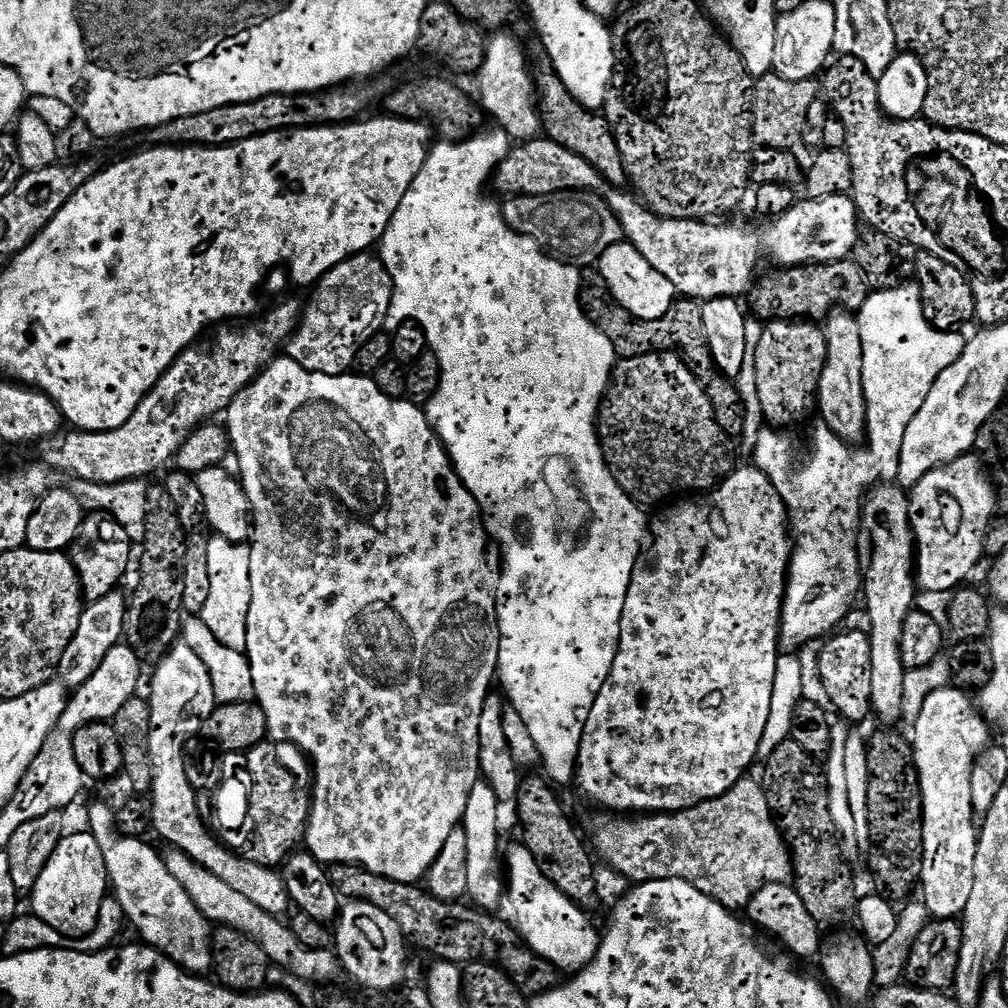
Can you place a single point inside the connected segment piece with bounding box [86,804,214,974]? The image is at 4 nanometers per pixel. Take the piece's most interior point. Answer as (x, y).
(165, 917)

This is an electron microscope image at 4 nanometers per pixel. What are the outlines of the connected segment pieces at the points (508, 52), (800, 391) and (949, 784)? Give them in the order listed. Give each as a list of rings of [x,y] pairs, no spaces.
[[[496,34],[493,35],[496,36],[493,40],[491,37],[487,41],[486,58],[478,73],[478,79],[480,79],[480,100],[478,96],[478,104],[487,115],[489,112],[496,119],[495,127],[499,131],[505,132],[513,141],[535,140],[542,132],[540,106],[538,103],[538,84],[534,79],[533,69],[532,72],[528,69],[528,56],[524,53],[523,46],[514,37],[504,35],[508,34]]]
[[[773,320],[763,325],[758,341],[755,369],[757,370],[758,397],[764,411],[764,419],[769,425],[796,424],[808,411],[813,411],[816,391],[826,362],[826,340],[824,329],[819,323],[802,320]]]
[[[955,686],[934,690],[922,706],[922,714],[914,722],[916,737],[910,743],[916,754],[916,769],[920,775],[920,793],[924,799],[924,865],[920,875],[920,884],[924,896],[922,903],[928,908],[929,917],[937,920],[951,920],[963,917],[966,902],[970,902],[970,893],[974,891],[974,854],[978,824],[974,819],[972,799],[970,798],[970,770],[981,752],[989,747],[988,731],[990,725],[980,715],[973,697],[967,691]]]

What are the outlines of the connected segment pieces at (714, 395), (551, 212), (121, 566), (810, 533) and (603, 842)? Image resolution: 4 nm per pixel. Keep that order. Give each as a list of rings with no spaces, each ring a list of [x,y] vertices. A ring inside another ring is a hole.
[[[598,270],[583,273],[580,281],[580,305],[589,322],[596,325],[610,338],[617,357],[645,356],[651,352],[677,352],[685,364],[707,392],[712,409],[716,411],[717,422],[724,427],[729,437],[740,438],[743,434],[743,406],[740,403],[739,390],[729,377],[721,376],[712,360],[710,346],[706,342],[706,326],[702,326],[702,307],[694,299],[680,298],[672,309],[657,320],[639,320],[632,316],[621,304],[612,301],[612,291]]]
[[[592,191],[558,192],[551,196],[514,196],[503,201],[502,211],[504,221],[514,231],[532,237],[537,244],[543,246],[549,253],[577,266],[595,265],[605,250],[625,239],[624,232],[620,228],[619,218],[611,212],[610,206],[602,195]]]
[[[102,512],[85,515],[82,526],[76,535],[76,541],[70,549],[72,565],[80,579],[80,590],[85,601],[91,602],[105,598],[111,592],[121,587],[120,579],[128,568],[128,563],[134,560],[134,541],[130,534],[112,516],[105,516]]]
[[[912,282],[900,284],[890,290],[873,291],[860,308],[858,319],[862,334],[862,386],[868,415],[868,452],[852,453],[851,443],[839,440],[831,430],[820,426],[812,436],[812,449],[808,452],[808,461],[801,468],[796,468],[792,444],[780,430],[763,431],[754,453],[755,467],[759,468],[762,474],[766,474],[766,478],[770,478],[774,490],[778,490],[780,500],[787,509],[786,520],[790,525],[791,539],[794,541],[790,548],[784,608],[780,612],[781,653],[799,653],[799,648],[806,647],[811,640],[823,641],[841,627],[839,624],[843,622],[852,599],[855,596],[857,599],[862,588],[862,561],[858,547],[859,507],[862,499],[869,489],[881,483],[880,475],[884,472],[884,464],[891,465],[899,461],[906,429],[910,427],[914,414],[922,410],[922,402],[926,402],[930,386],[938,382],[938,374],[942,374],[946,366],[958,362],[966,343],[965,337],[960,337],[959,331],[939,332],[929,324],[928,319],[924,317],[924,305],[920,303],[917,285]]]
[[[759,779],[739,780],[718,798],[710,798],[701,804],[683,808],[680,812],[644,814],[639,818],[600,815],[604,816],[596,816],[588,824],[592,831],[591,847],[597,857],[604,856],[605,862],[618,875],[632,880],[633,885],[651,880],[690,882],[690,886],[702,890],[702,894],[714,898],[714,902],[733,910],[744,910],[756,891],[765,884],[783,884],[793,879],[792,853],[788,850],[776,817],[772,815],[763,783]]]

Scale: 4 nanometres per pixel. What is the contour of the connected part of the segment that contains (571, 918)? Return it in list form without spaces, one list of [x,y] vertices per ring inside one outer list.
[[[516,842],[506,852],[506,900],[512,903],[512,912],[516,915],[514,927],[521,940],[533,948],[542,958],[546,958],[555,968],[575,974],[581,972],[596,956],[600,945],[601,933],[596,932],[587,911],[575,904],[538,866],[534,854],[523,842]]]

